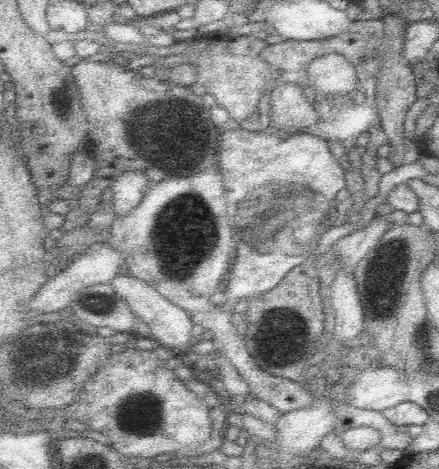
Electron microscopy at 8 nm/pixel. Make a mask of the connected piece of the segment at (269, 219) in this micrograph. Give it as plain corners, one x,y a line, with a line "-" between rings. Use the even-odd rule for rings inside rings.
238,128
220,135
220,169
226,183
227,219
238,245
238,257
234,259
223,291
229,296
226,303
234,305
239,300
247,300
242,299
244,295
274,289
290,269
315,255
322,233
336,224
337,213
343,208
338,204
338,191
346,188
347,172
341,162
334,159
331,145
312,133
268,133

